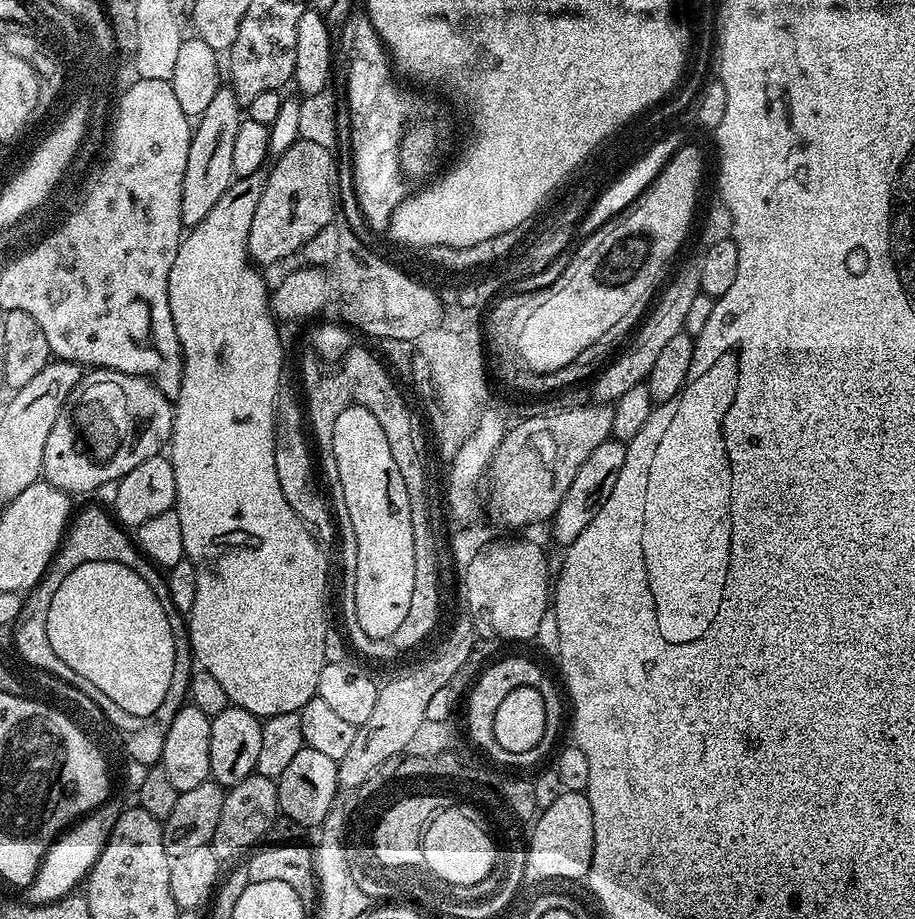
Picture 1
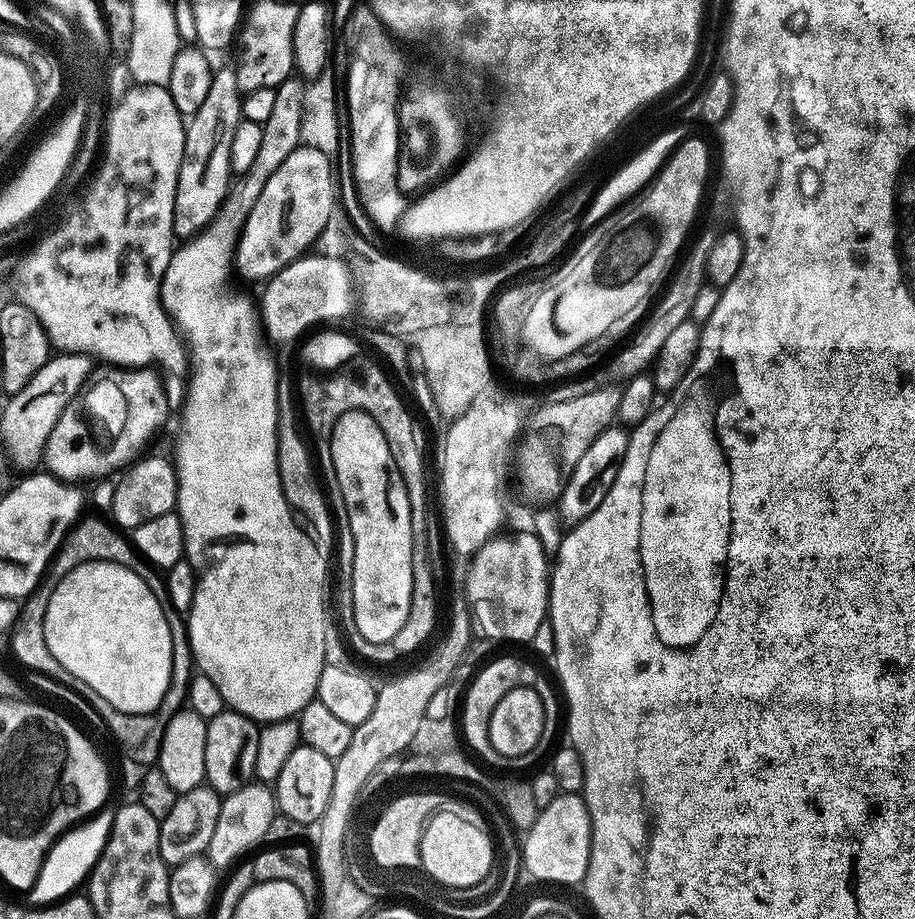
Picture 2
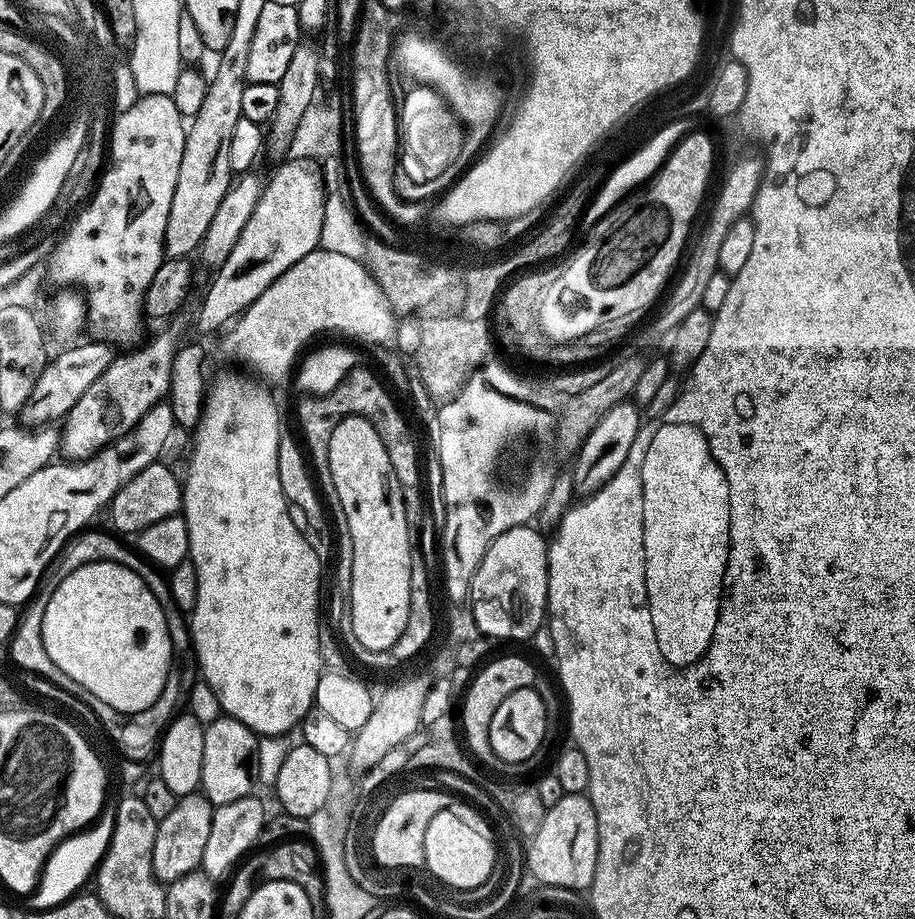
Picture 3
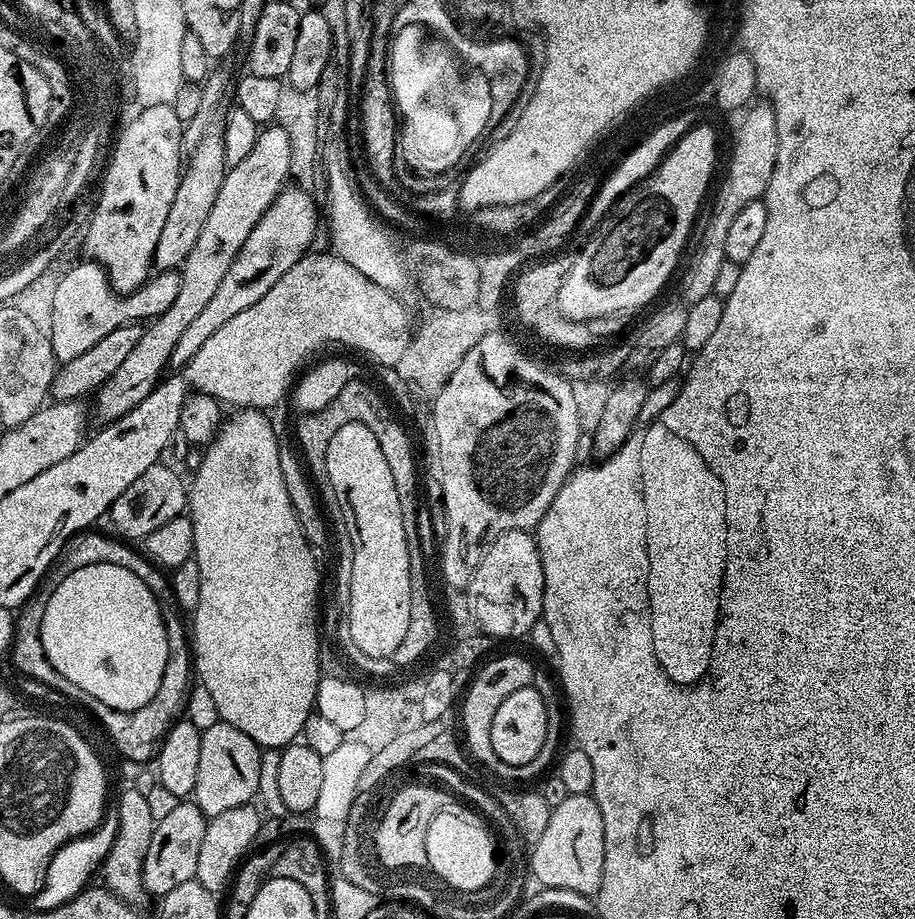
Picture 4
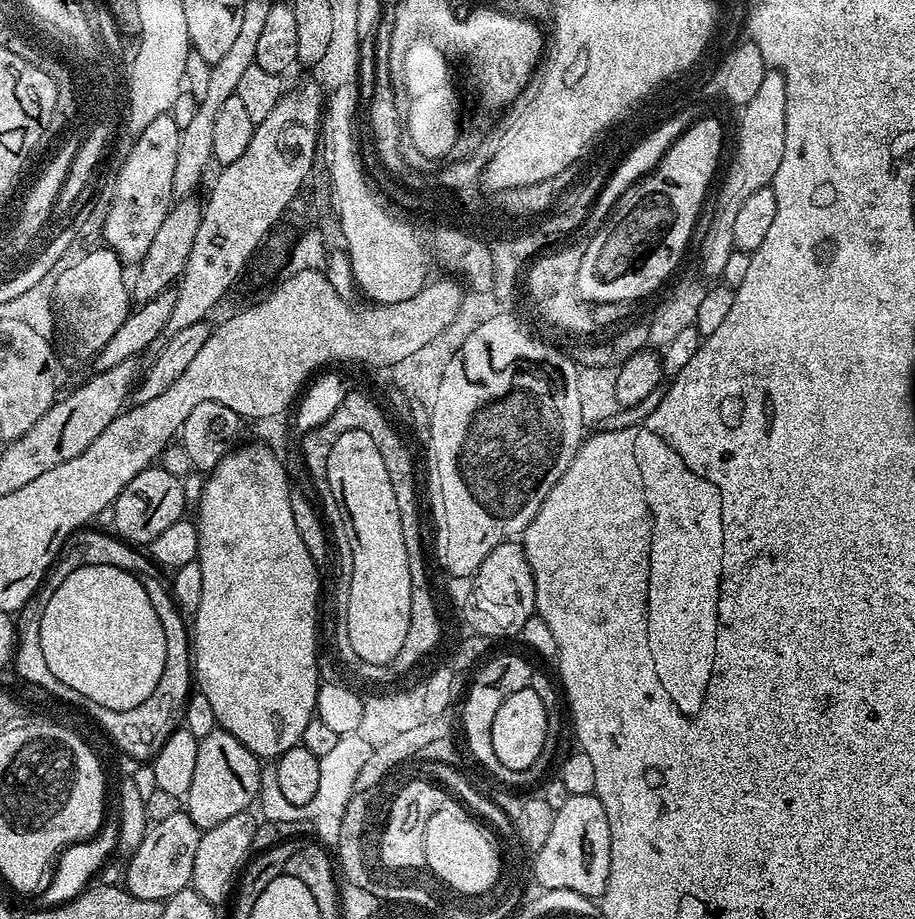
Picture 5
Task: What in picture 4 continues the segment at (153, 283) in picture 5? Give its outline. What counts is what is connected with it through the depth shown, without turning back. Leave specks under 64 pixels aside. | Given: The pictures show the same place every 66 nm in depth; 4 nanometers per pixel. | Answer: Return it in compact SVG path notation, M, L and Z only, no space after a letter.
M213 126L206 130L198 146L194 147L194 152L187 157L180 173L178 194L174 194L170 214L166 214L166 226L162 226L158 246L154 246L152 262L159 271L179 269L190 250L194 250L194 242L198 242L198 234L202 234L202 226L206 226L210 210L214 210L214 198L218 198L218 190L222 190L228 167L224 153L224 133L219 127Z

